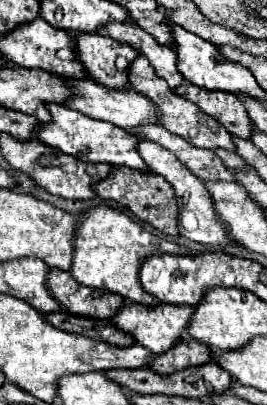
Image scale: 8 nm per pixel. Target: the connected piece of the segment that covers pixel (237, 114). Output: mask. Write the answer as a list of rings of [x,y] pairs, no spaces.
[[[189,81],[181,83],[173,89],[177,95],[193,101],[203,113],[217,119],[231,135],[237,137],[251,137],[251,121],[247,119],[247,113],[243,109],[243,103],[233,93],[221,93],[221,91],[209,91],[199,85],[191,85]]]

